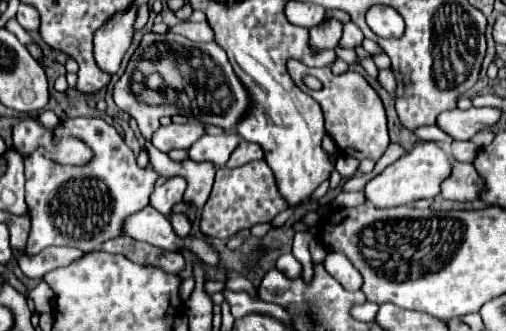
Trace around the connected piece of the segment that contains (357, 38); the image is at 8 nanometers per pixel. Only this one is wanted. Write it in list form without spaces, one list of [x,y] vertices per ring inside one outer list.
[[[347,22],[339,46],[343,46],[343,48],[355,48],[355,46],[359,46],[361,42],[363,42],[363,34],[361,34],[359,26],[357,26],[355,22]]]

